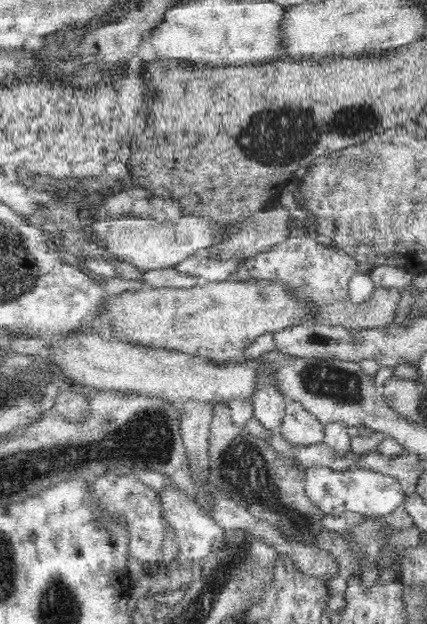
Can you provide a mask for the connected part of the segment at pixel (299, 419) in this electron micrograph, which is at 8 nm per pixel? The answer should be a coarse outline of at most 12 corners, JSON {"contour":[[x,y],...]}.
{"contour":[[287,400],[278,431],[290,447],[324,440],[324,426]]}

